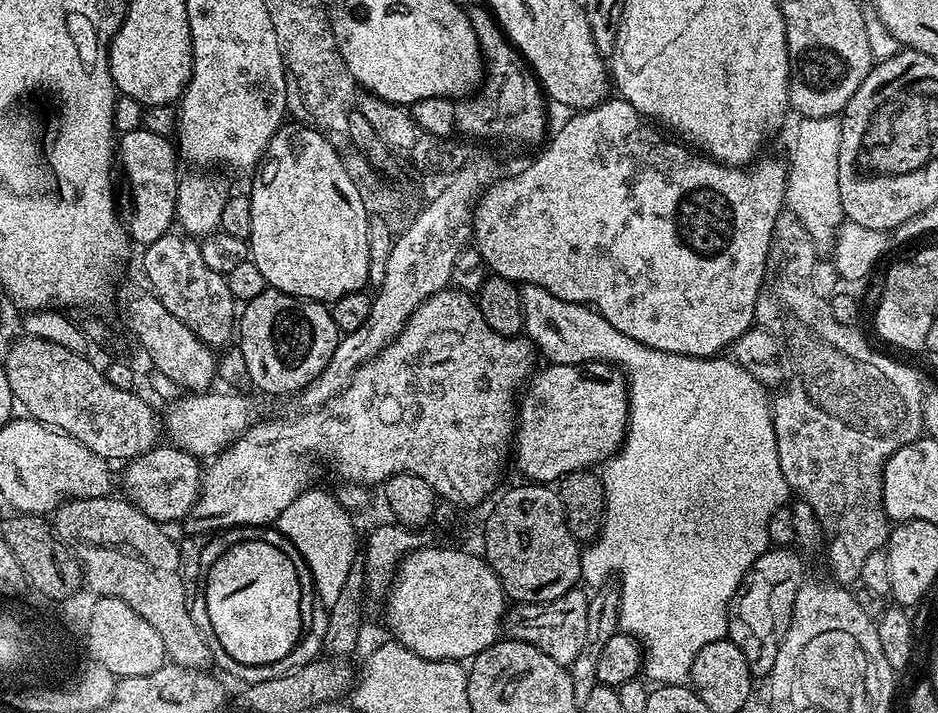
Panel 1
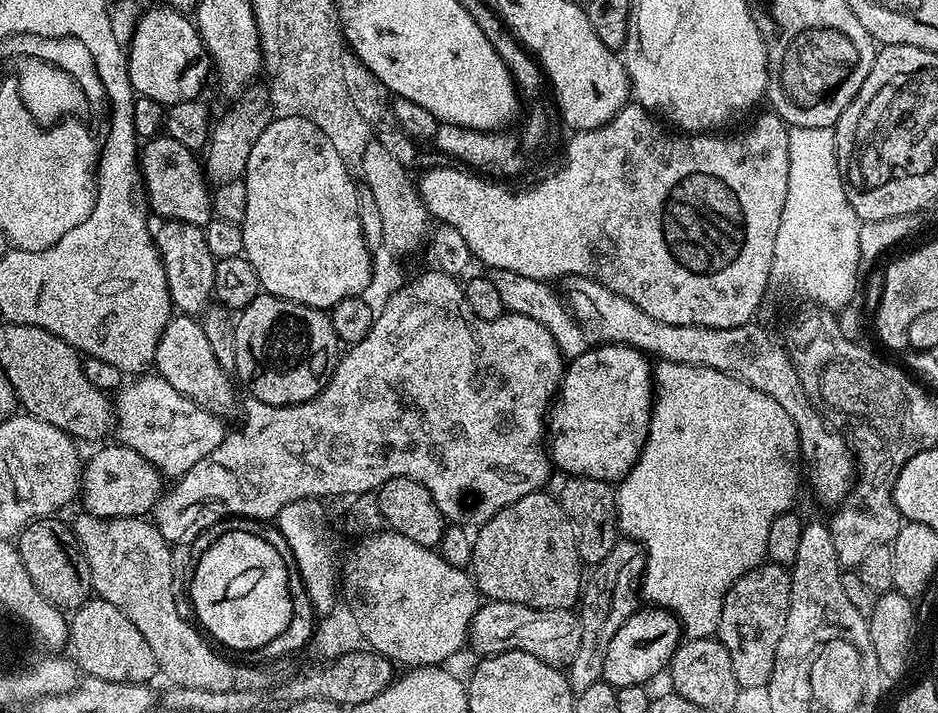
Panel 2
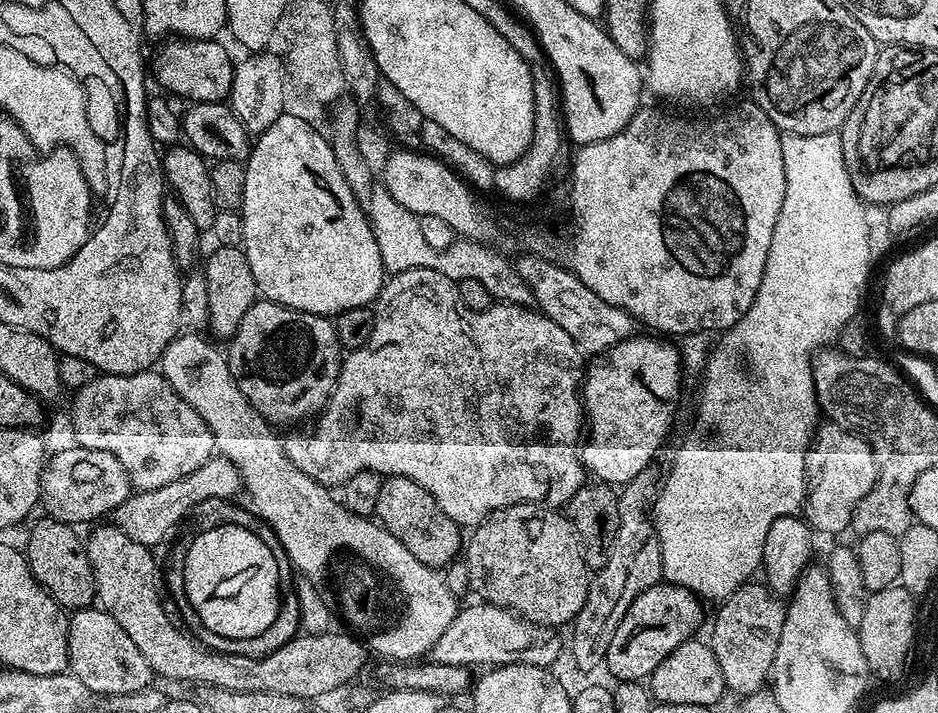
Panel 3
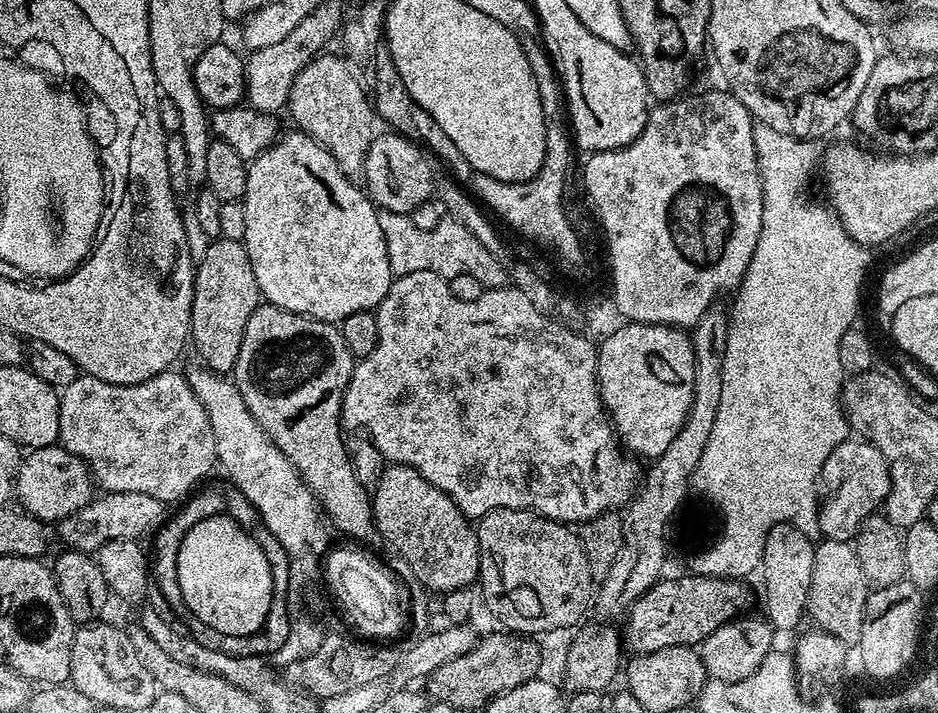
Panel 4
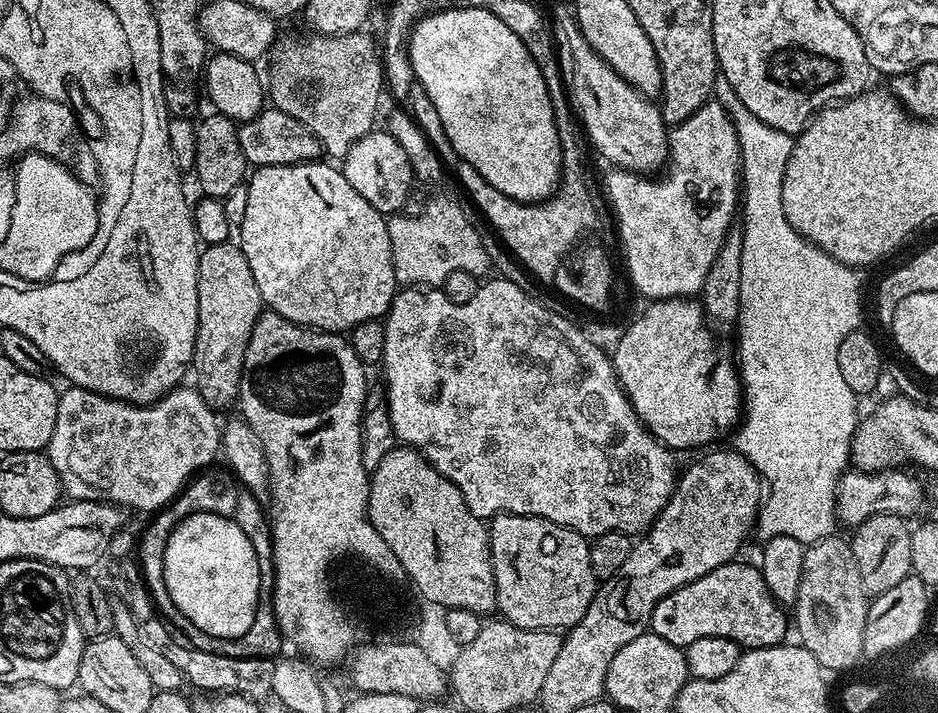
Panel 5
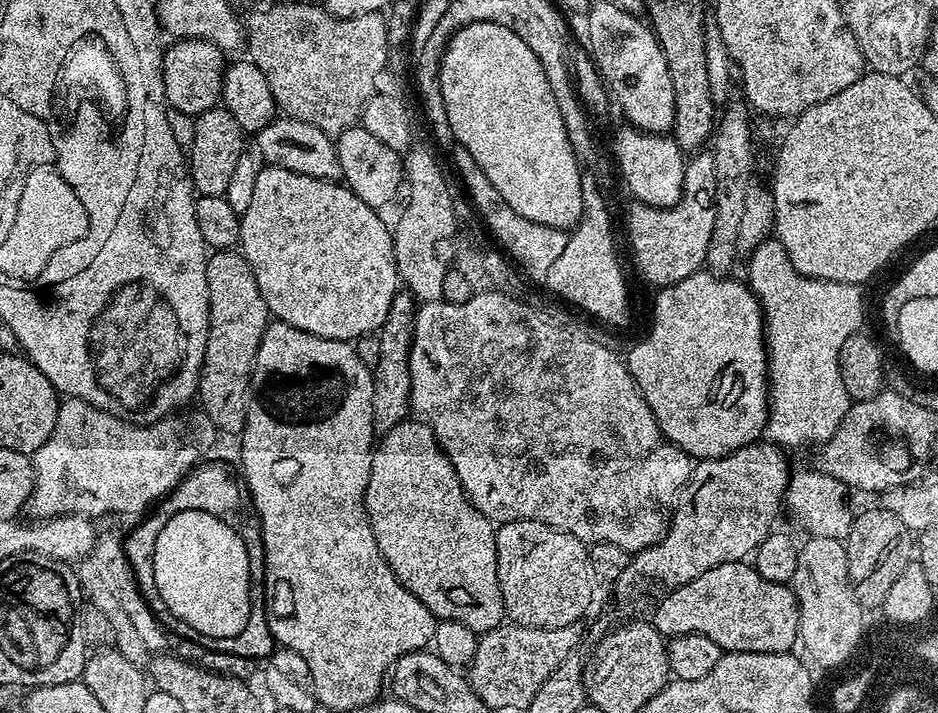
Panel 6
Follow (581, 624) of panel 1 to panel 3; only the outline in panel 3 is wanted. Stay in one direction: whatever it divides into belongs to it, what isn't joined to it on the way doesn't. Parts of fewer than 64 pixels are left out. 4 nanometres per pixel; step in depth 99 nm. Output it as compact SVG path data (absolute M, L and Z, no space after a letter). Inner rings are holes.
M475 602L469 608L461 607L454 622L446 626L442 638L434 642L430 653L433 664L458 666L471 669L472 664L499 666L502 664L536 665L539 668L550 668L563 650L564 645L551 627L524 620L516 613L499 608L493 604Z

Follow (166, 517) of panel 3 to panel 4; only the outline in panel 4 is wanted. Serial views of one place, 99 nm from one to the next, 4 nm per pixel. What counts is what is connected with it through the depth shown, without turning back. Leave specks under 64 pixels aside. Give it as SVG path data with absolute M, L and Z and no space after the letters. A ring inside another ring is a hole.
M104 492L97 495L82 510L70 514L65 520L55 525L60 540L69 549L77 552L95 554L106 542L115 540L143 541L151 537L166 519L166 505L158 498L150 498L150 494L134 494L133 492Z

